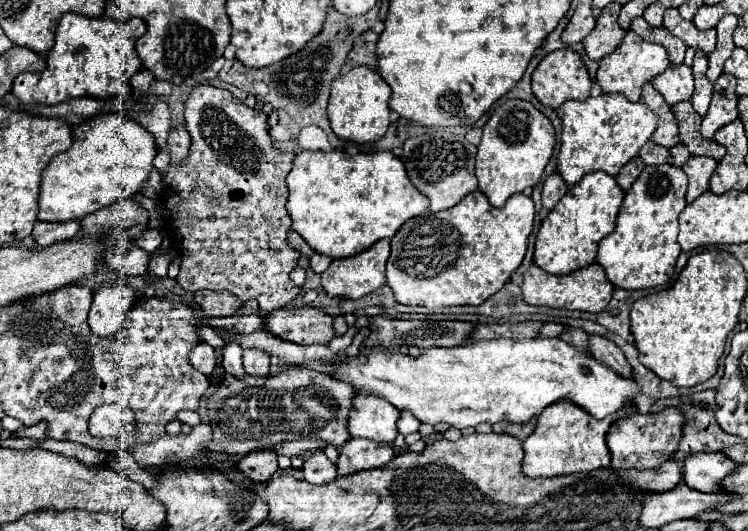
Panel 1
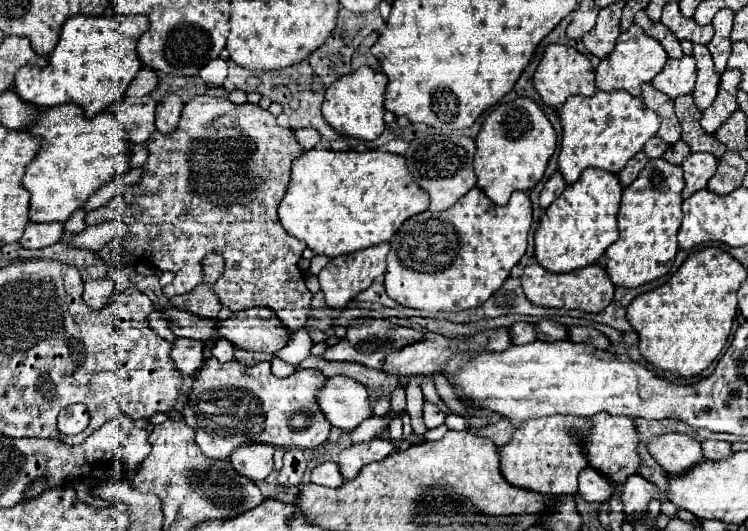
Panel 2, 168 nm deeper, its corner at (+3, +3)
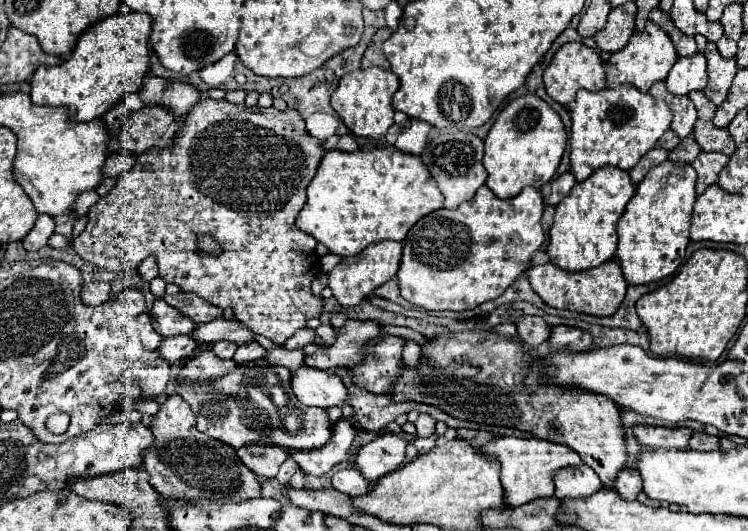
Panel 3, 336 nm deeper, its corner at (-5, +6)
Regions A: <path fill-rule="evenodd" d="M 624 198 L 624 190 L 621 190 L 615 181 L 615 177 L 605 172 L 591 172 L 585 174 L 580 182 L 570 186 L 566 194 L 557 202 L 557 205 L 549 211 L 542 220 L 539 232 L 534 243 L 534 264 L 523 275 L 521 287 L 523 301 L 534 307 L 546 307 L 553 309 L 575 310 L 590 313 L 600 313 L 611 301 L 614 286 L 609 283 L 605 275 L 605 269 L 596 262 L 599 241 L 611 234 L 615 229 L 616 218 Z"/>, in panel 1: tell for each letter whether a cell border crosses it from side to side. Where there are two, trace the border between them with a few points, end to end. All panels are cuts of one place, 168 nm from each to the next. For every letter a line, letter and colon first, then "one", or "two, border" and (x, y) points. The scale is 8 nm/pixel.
A: two, border (595, 261), (563, 274), (546, 272), (534, 264)

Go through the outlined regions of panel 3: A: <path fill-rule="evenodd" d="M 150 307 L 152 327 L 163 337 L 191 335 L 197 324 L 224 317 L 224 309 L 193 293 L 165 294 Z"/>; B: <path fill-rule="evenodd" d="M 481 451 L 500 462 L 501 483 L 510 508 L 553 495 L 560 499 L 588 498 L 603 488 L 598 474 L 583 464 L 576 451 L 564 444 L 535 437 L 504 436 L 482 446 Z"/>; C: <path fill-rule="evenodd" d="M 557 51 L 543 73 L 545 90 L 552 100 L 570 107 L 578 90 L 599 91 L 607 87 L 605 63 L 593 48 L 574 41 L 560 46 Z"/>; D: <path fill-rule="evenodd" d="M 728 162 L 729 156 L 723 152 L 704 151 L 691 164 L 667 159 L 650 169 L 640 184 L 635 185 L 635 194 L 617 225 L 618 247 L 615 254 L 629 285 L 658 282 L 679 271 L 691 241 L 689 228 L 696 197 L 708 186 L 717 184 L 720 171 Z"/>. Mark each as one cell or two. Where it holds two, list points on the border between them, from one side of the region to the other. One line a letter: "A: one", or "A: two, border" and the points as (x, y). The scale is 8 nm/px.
A: two, border (163, 298), (168, 304), (197, 323)
B: two, border (582, 464), (576, 467), (560, 469), (553, 476), (553, 494)
C: one
D: two, border (691, 164), (696, 175), (694, 191), (697, 194)

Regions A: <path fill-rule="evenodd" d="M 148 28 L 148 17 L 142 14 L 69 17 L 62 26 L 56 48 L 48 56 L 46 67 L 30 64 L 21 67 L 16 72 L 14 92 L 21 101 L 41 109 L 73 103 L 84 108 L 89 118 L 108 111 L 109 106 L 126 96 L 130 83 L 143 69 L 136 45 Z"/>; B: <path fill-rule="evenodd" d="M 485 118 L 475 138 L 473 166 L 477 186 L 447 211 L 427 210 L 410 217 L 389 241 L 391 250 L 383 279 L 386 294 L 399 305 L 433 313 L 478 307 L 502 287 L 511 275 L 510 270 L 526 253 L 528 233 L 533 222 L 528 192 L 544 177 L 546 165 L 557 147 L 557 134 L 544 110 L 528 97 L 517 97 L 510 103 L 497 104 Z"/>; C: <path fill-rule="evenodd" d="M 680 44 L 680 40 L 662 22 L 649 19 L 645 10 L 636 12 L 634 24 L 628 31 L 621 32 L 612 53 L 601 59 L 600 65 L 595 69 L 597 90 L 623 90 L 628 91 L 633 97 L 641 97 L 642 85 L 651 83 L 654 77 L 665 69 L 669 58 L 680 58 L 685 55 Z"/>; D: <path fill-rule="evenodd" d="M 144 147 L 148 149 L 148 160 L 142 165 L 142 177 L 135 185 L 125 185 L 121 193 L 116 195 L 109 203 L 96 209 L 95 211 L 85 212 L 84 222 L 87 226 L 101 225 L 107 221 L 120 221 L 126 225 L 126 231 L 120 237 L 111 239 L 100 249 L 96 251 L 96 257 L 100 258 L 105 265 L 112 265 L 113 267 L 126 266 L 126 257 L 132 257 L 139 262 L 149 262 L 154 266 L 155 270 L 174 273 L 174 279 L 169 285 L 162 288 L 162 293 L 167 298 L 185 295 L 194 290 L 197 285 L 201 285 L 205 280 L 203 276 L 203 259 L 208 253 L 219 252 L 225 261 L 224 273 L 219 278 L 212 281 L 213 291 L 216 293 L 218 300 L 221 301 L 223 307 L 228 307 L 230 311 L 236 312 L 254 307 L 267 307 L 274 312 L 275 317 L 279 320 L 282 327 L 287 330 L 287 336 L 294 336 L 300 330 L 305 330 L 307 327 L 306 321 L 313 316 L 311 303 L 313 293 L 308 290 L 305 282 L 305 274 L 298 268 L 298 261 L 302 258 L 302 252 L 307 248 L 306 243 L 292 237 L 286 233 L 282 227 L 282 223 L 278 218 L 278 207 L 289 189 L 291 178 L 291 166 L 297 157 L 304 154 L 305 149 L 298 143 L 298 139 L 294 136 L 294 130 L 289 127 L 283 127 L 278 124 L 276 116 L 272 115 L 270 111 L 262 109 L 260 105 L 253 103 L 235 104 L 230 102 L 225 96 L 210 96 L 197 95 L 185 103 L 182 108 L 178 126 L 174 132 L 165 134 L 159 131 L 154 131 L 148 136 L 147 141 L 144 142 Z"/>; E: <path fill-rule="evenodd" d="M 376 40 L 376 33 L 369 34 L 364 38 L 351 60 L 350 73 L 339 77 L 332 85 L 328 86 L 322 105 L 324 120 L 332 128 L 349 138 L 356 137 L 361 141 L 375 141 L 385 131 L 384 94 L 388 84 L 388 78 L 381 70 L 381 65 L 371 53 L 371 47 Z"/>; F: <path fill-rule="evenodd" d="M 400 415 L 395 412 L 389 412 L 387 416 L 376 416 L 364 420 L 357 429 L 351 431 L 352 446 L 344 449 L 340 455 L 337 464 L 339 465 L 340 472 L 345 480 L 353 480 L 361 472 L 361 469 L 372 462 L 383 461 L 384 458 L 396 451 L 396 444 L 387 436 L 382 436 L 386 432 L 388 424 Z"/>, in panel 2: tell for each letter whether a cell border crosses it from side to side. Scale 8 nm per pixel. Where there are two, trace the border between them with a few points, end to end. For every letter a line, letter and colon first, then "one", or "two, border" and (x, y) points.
A: one
B: two, border (477, 185), (498, 205), (505, 204), (516, 190), (523, 190), (527, 193)
C: two, border (634, 23), (652, 36), (669, 57)
D: one
E: two, border (353, 70), (365, 65), (380, 70)
F: two, border (381, 436), (375, 436), (353, 444)

